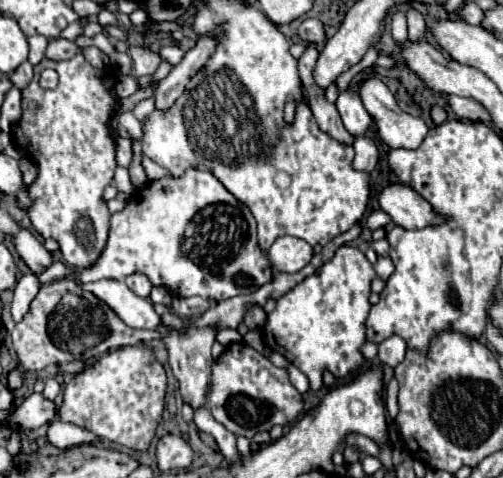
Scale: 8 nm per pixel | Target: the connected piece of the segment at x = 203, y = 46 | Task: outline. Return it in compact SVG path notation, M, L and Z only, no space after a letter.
M199 38L197 46L191 48L185 58L173 66L167 78L163 78L155 90L155 108L157 110L169 110L175 100L183 94L187 82L203 68L211 52L215 50L215 40L213 38Z

